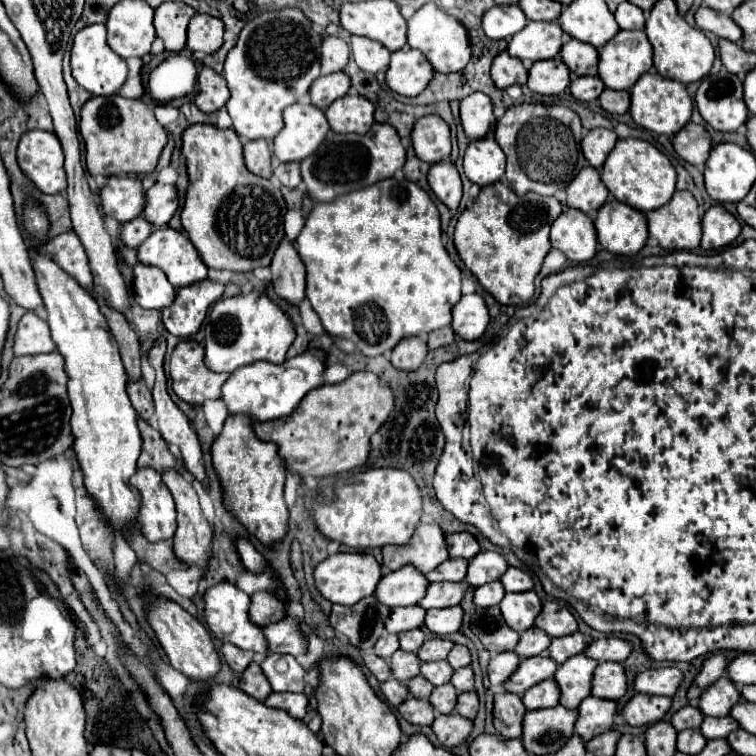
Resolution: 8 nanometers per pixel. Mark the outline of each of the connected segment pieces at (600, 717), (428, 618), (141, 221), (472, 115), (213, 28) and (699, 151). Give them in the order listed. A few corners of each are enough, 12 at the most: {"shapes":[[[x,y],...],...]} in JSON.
{"shapes":[[[585,697],[575,733],[583,741],[611,729],[617,703]],[[433,609],[425,627],[435,635],[459,631],[463,609]],[[145,217],[123,225],[121,239],[127,247],[139,247],[153,233]],[[485,93],[461,101],[461,125],[471,141],[493,129]],[[195,13],[187,29],[191,51],[215,53],[223,45],[219,17]],[[687,123],[673,139],[691,165],[705,165],[711,135]]]}

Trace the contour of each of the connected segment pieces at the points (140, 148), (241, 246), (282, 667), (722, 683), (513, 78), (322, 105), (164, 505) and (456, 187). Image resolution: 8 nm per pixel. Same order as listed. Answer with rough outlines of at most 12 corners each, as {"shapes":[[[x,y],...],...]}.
{"shapes":[[[91,97],[79,129],[93,177],[151,173],[167,131],[151,105]],[[183,133],[181,223],[211,269],[269,267],[283,195],[237,133]],[[267,655],[261,669],[277,693],[305,689],[291,655]],[[719,677],[699,697],[705,717],[725,717],[741,695]],[[507,51],[491,65],[497,87],[525,85],[527,69]],[[347,73],[323,75],[309,91],[311,103],[327,109],[347,95]],[[139,469],[137,515],[149,543],[171,539],[177,511],[155,469]],[[451,161],[433,163],[429,187],[441,203],[457,209],[463,185]]]}

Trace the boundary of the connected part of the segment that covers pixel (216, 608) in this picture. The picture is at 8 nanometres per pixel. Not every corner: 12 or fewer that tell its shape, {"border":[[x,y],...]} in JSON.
{"border":[[231,583],[203,595],[207,627],[221,641],[265,655],[249,623],[249,595]]}

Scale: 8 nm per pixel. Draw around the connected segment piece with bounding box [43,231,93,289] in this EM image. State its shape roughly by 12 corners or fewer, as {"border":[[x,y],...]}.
{"border":[[77,233],[47,241],[43,253],[83,287],[93,289],[87,253]]}

